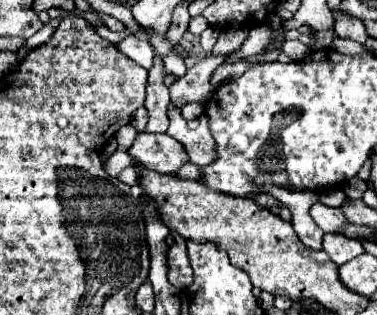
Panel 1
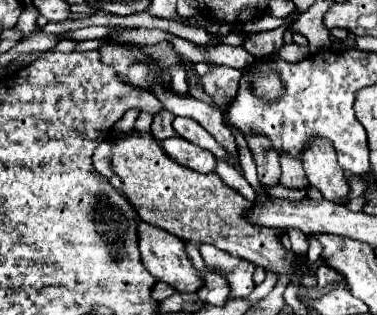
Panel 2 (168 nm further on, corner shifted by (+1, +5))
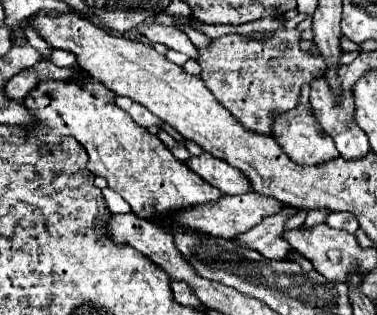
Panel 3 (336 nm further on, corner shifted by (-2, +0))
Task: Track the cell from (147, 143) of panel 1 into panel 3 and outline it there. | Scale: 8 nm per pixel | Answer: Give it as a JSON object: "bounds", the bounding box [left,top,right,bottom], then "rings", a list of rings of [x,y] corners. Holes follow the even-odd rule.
{"bounds":[188,152,252,194],"rings":[[[204,152],[202,156],[192,156],[188,166],[210,186],[216,186],[222,194],[246,194],[248,190],[252,190],[252,186],[248,186],[248,178],[244,178],[240,170],[228,166],[224,160],[208,152]]]}

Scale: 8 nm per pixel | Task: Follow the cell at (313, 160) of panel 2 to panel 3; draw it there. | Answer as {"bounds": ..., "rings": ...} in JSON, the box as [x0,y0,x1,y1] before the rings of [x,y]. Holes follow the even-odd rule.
{"bounds":[270,102,340,166],"rings":[[[310,102],[298,104],[284,114],[276,114],[276,126],[272,126],[270,136],[276,138],[276,142],[280,142],[280,148],[284,150],[284,154],[288,154],[288,158],[292,158],[296,164],[302,164],[302,166],[322,164],[340,156],[334,146],[334,140],[328,134],[324,134],[324,128],[316,122],[316,118],[312,118]]]}

